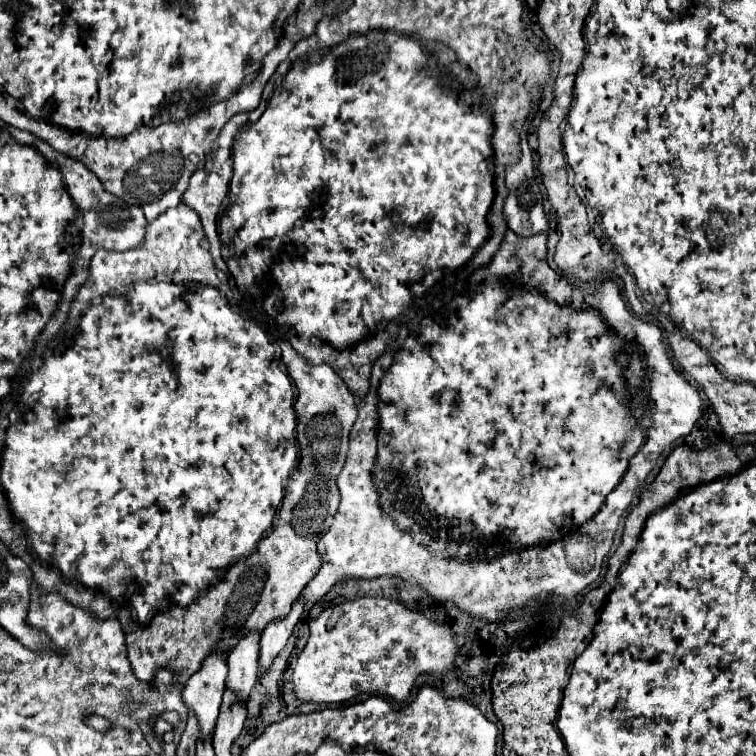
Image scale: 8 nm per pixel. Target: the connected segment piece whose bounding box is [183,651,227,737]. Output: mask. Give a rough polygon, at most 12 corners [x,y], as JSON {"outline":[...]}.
{"outline":[[213,651],[185,683],[201,737],[215,729],[227,655]]}

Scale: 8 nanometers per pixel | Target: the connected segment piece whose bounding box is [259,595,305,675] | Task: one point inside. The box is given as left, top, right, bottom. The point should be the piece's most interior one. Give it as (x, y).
(275, 635)

